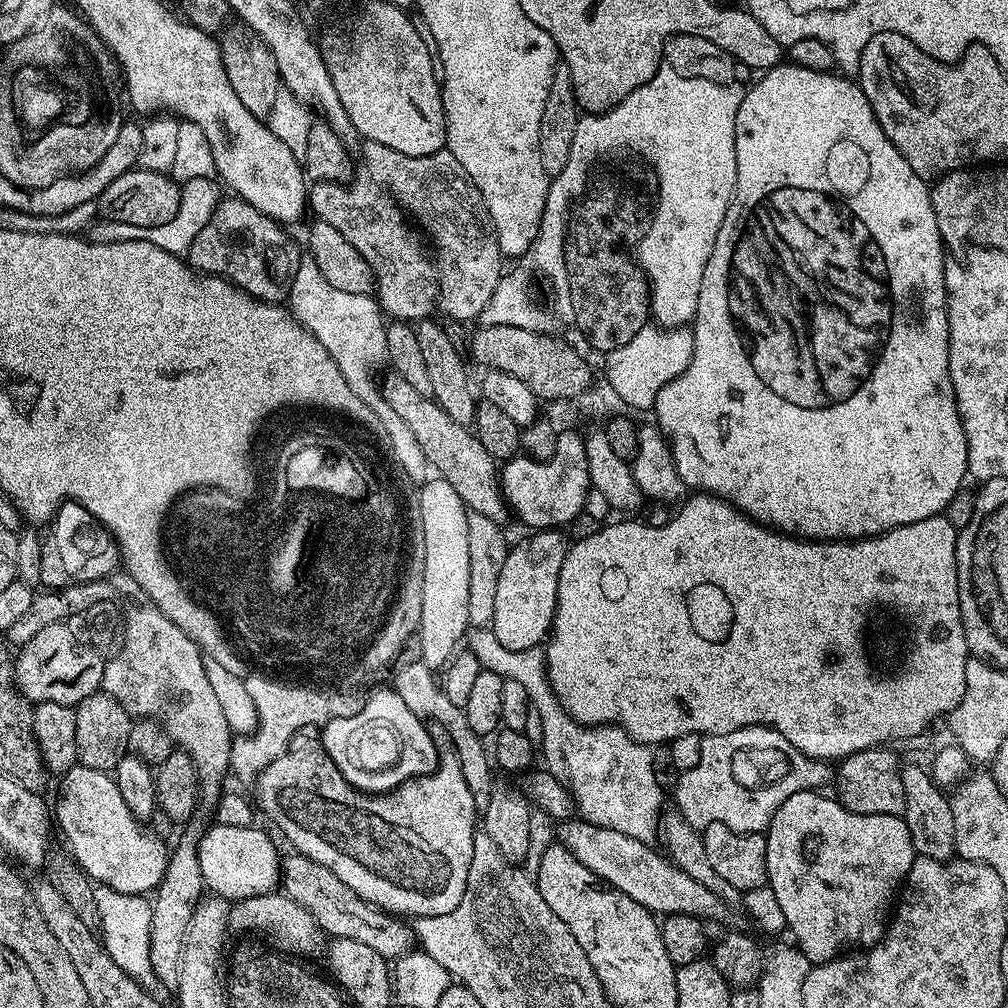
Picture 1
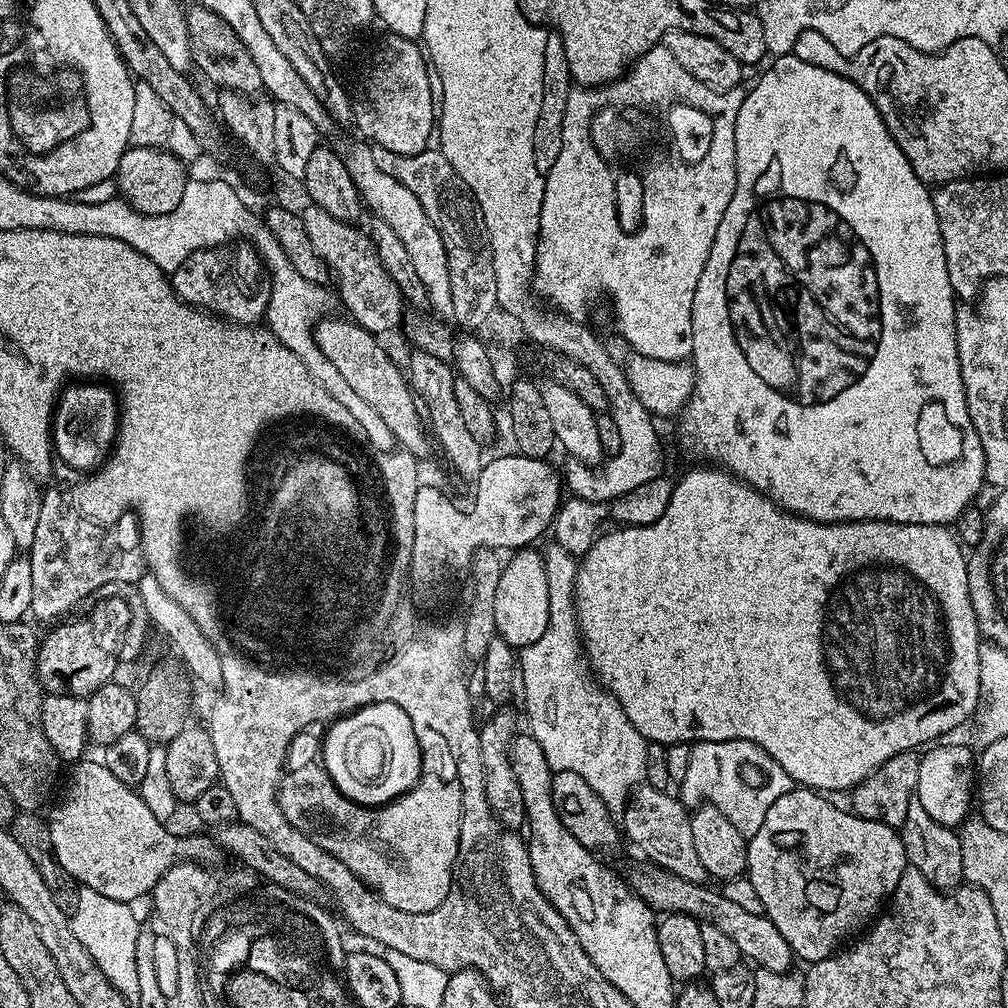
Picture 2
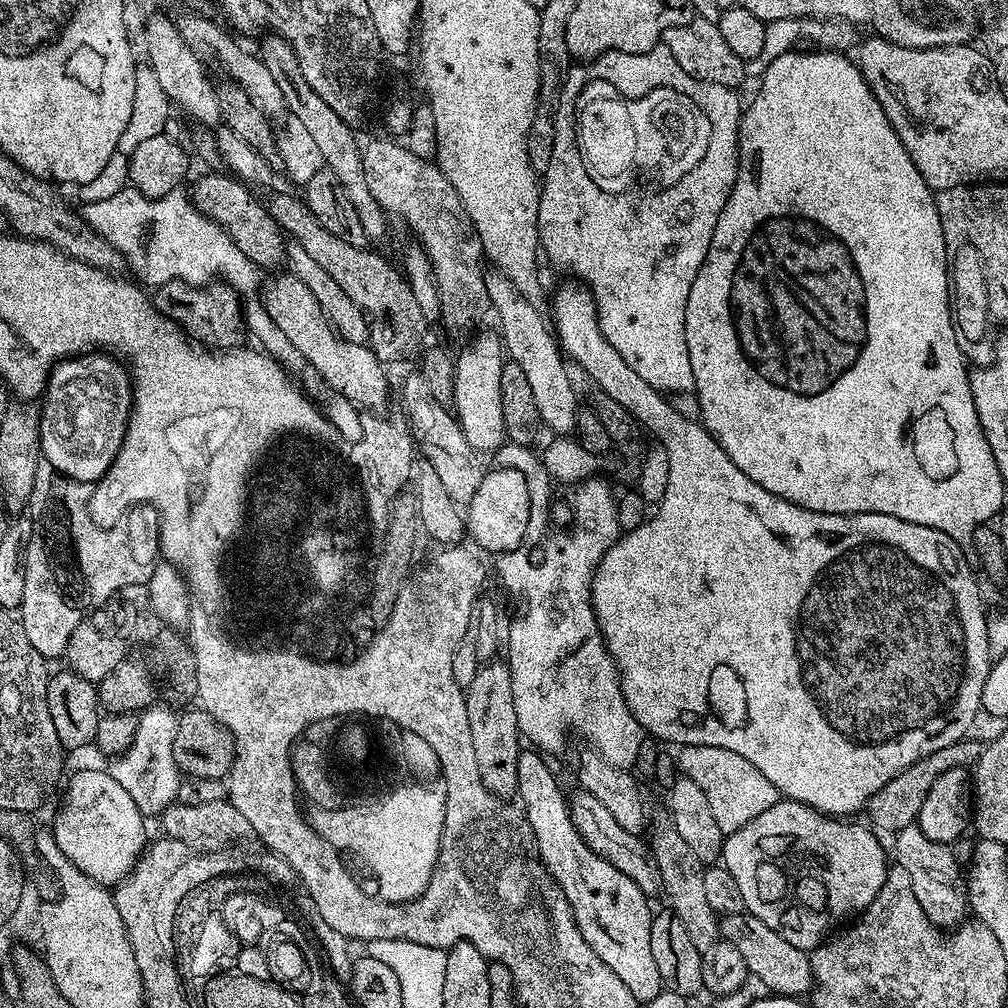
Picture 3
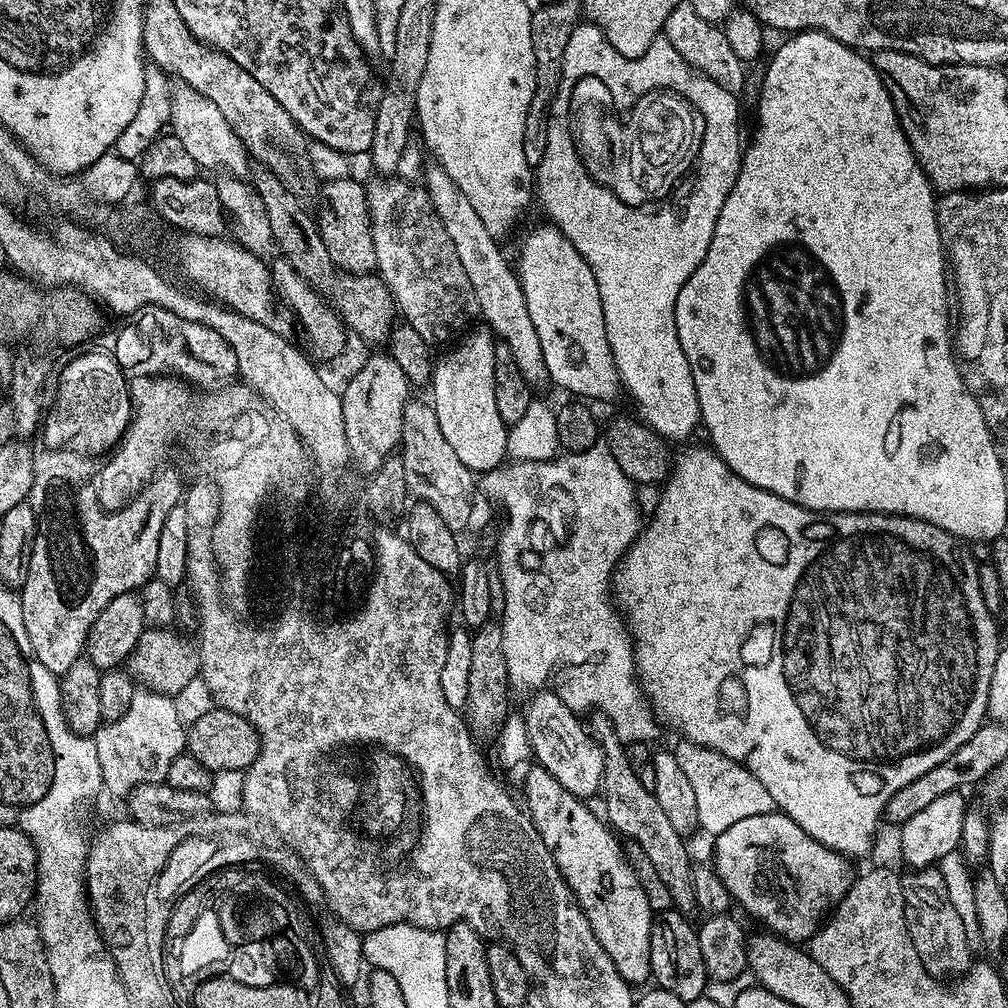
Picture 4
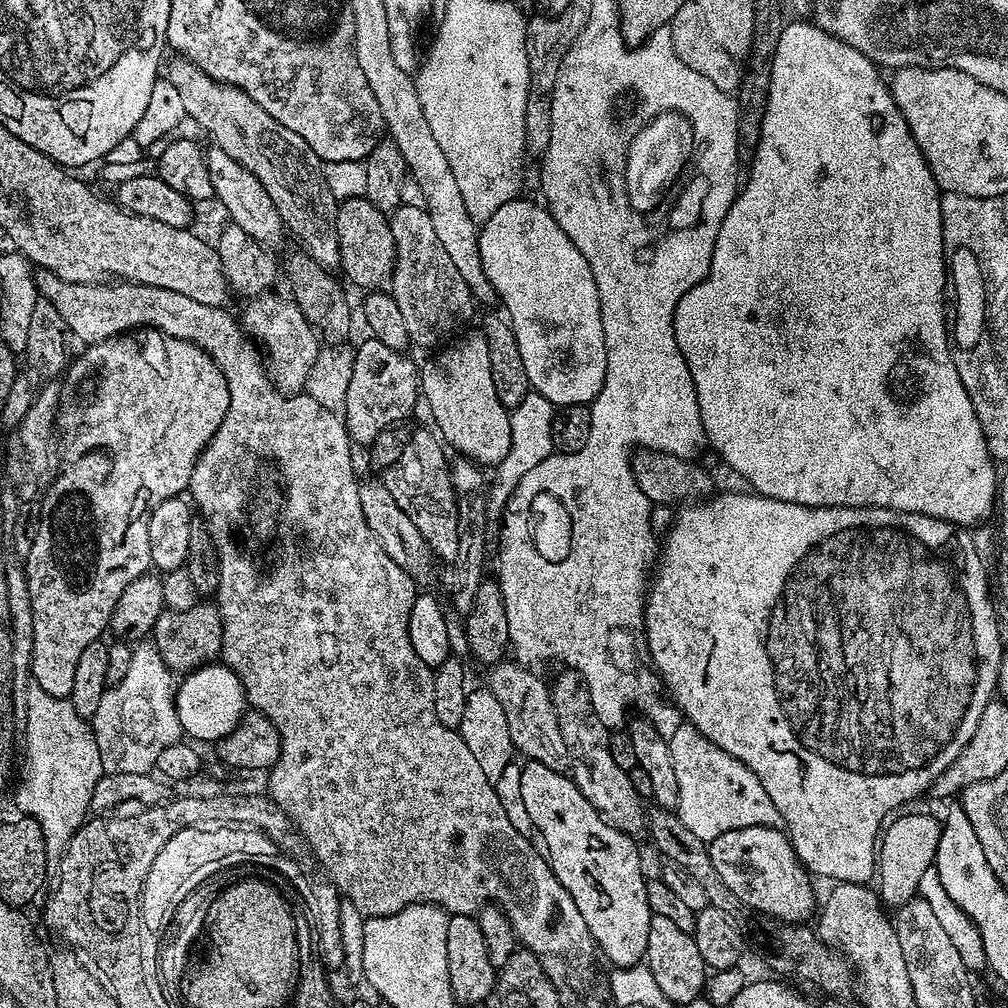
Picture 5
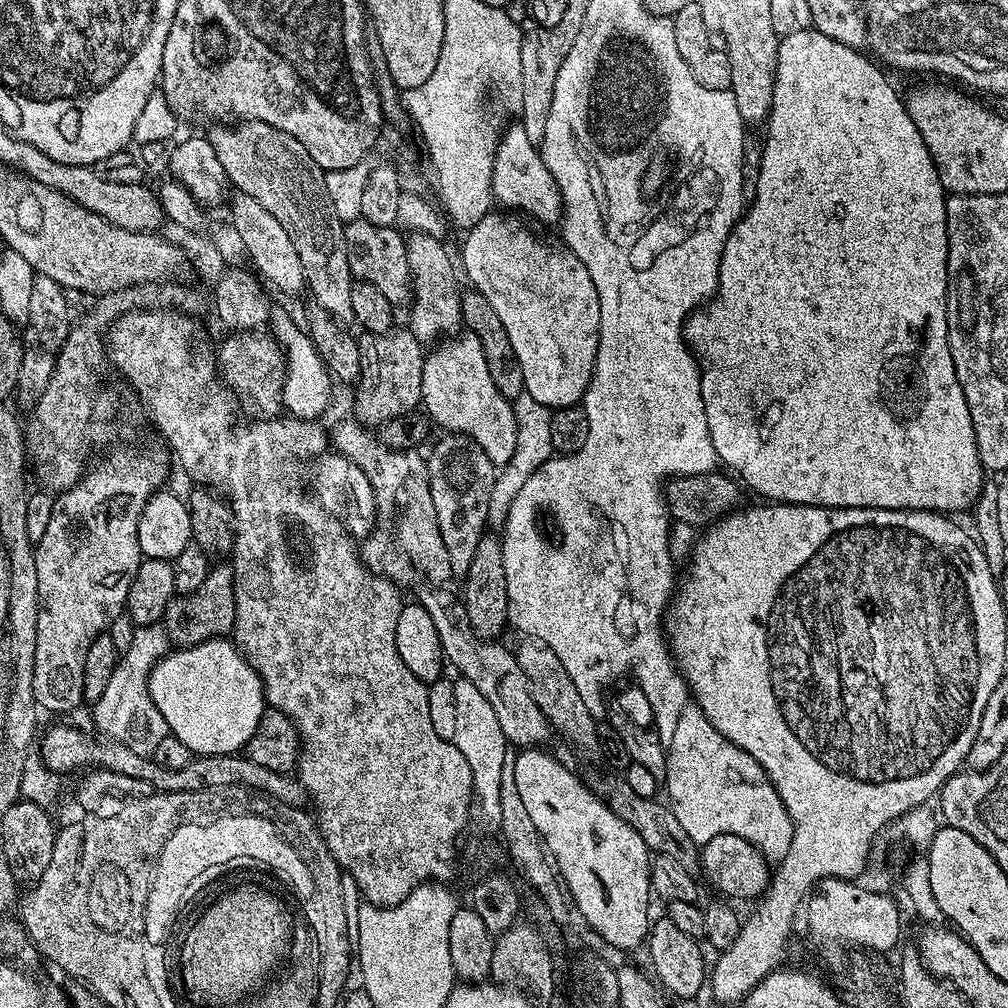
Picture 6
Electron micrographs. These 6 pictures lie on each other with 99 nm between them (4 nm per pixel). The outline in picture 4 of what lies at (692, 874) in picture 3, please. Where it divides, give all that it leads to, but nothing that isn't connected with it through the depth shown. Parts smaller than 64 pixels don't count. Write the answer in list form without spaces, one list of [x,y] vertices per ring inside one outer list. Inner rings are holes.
[[[602,714],[593,715],[590,722],[590,732],[596,743],[604,751],[604,779],[602,783],[602,797],[604,796],[604,812],[607,823],[621,837],[629,836],[631,843],[637,844],[650,858],[651,865],[658,870],[662,882],[669,887],[673,905],[685,914],[697,911],[694,890],[692,889],[693,865],[688,864],[688,848],[685,837],[674,830],[674,825],[666,818],[665,811],[658,804],[658,798],[652,793],[647,783],[640,781],[638,773],[632,769],[628,761],[625,745],[616,736],[612,724]]]

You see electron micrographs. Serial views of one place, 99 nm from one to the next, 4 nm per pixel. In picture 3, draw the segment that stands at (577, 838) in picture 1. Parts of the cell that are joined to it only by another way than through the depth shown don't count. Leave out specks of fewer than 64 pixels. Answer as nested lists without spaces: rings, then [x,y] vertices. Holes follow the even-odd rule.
[[[746,910],[735,912],[720,920],[720,935],[742,953],[749,977],[753,981],[766,985],[769,993],[797,998],[811,993],[814,985],[809,953],[802,951],[798,946],[790,946],[790,942],[786,942],[786,938],[778,934],[778,930],[770,930],[766,922],[754,918]]]

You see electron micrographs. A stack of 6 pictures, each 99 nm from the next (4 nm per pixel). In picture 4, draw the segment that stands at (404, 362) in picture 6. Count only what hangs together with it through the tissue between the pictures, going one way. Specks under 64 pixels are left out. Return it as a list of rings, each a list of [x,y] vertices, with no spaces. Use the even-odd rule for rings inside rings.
[[[387,354],[369,355],[365,365],[342,388],[342,422],[351,467],[360,472],[376,472],[401,447],[403,411],[410,401],[408,376]]]

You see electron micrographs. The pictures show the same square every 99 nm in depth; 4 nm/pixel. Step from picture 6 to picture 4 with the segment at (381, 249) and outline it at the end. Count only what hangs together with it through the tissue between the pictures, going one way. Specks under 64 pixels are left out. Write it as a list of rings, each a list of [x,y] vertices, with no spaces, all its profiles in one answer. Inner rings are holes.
[[[353,178],[330,180],[323,185],[324,209],[318,212],[318,227],[322,242],[326,242],[326,250],[330,250],[330,258],[341,273],[360,276],[364,273],[375,273],[376,251],[372,237],[372,223],[368,213],[368,193],[365,185]]]

